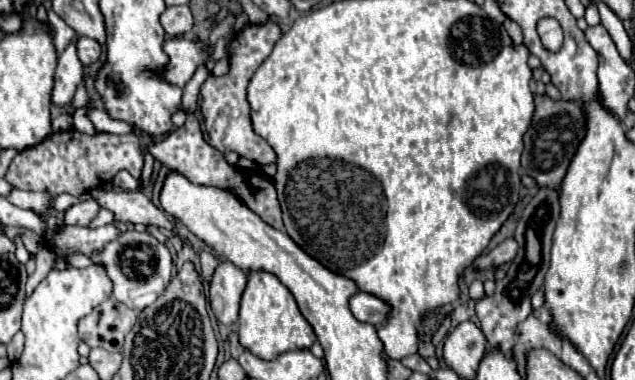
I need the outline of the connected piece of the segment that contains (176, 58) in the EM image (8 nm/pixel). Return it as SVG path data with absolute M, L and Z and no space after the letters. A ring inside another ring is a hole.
M173 37L165 41L165 53L169 55L169 67L163 77L171 85L185 87L185 83L193 77L195 69L205 65L211 59L209 43L205 41L189 41L185 37Z

